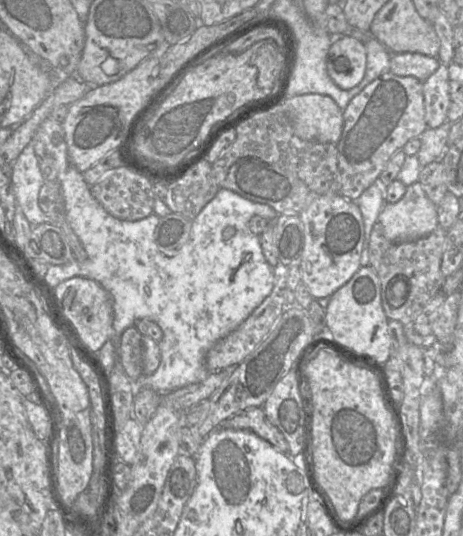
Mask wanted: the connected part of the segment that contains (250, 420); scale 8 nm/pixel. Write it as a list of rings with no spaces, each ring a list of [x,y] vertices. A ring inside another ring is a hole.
[[[252,407],[220,422],[220,428],[249,430],[268,441],[282,453],[289,453],[288,443],[282,433],[267,419],[262,407]]]

